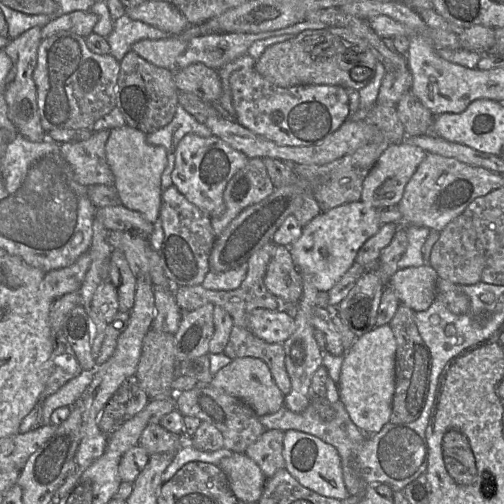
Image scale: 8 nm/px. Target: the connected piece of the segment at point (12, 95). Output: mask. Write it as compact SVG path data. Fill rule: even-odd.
M37 26L24 32L16 39L10 40L4 48L13 63L6 78L4 93L8 107L8 117L18 132L32 142L40 142L46 139L46 133L40 123L36 86L33 80L33 72L37 65L38 48L42 40L41 27Z

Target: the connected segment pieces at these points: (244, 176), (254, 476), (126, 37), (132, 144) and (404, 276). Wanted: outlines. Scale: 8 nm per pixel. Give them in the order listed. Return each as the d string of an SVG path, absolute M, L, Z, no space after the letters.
M250 158L246 166L236 172L227 183L223 193L225 209L221 215L210 220L214 235L220 236L245 208L261 202L274 189L263 160Z
M245 453L232 454L218 464L227 477L229 486L238 501L259 502L266 482L260 467Z
M124 14L113 21L113 30L106 40L110 46L109 54L121 61L134 43L144 39L157 40L170 36L173 35L133 20Z
M125 125L110 130L105 145L107 163L114 175L114 187L118 192L121 205L142 214L154 223L159 218L161 207L161 175L167 165L167 152L163 146L147 142L144 132Z
M429 265L398 270L389 280L400 304L421 312L429 308L436 296L437 272Z

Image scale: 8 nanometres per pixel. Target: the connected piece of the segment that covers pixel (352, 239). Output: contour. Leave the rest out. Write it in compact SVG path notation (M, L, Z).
M357 201L320 212L302 228L300 237L289 246L295 267L302 279L309 280L318 291L328 292L352 267L364 243L380 229L376 208Z

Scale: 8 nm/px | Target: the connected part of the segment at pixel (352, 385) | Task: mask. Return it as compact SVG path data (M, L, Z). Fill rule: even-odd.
M388 324L357 338L343 356L337 384L339 400L354 425L367 435L376 434L389 422L395 391L395 357L396 340Z

